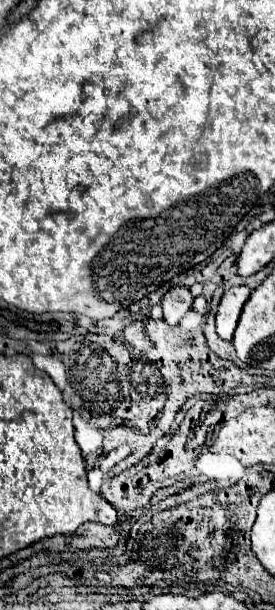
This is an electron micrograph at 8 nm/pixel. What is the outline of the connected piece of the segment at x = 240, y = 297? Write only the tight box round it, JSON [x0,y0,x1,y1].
[216,286,250,342]

